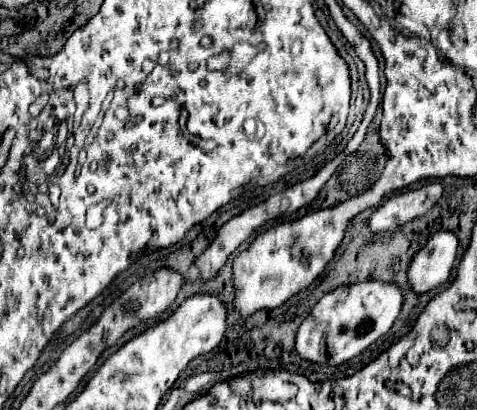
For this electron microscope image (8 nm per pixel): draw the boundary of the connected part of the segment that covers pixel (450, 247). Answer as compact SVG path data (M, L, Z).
M440 231L428 239L408 267L408 283L414 293L422 295L448 281L456 261L456 247L458 239L452 231Z

